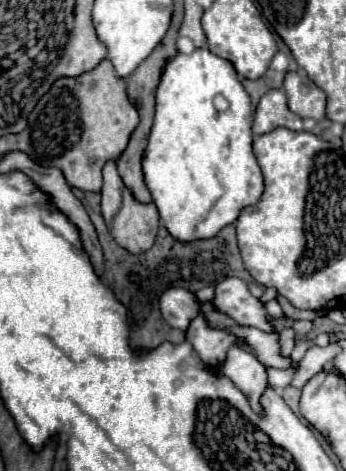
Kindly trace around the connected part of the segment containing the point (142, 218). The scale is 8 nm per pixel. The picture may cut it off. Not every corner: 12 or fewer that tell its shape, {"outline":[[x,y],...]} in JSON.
{"outline":[[104,165],[102,217],[116,243],[136,255],[154,245],[158,215]]}

